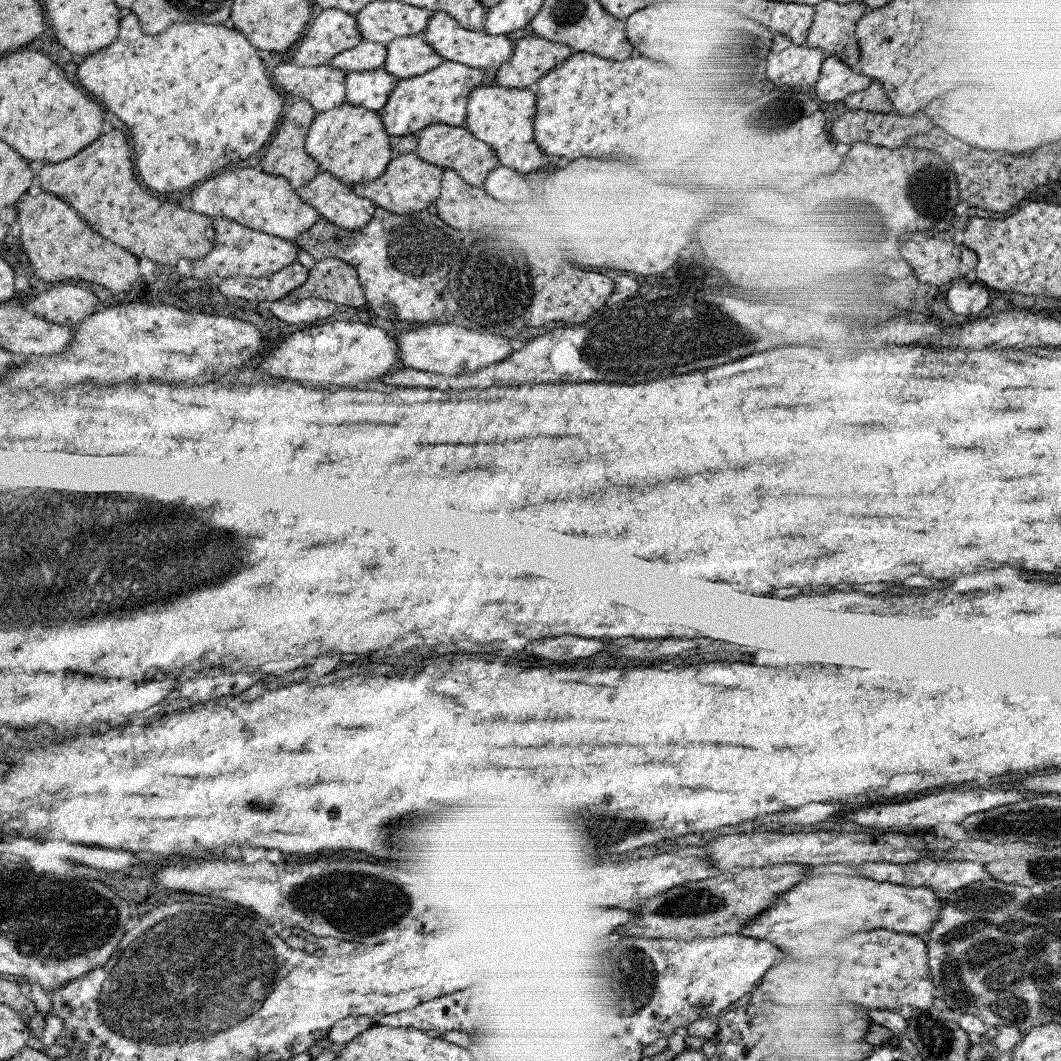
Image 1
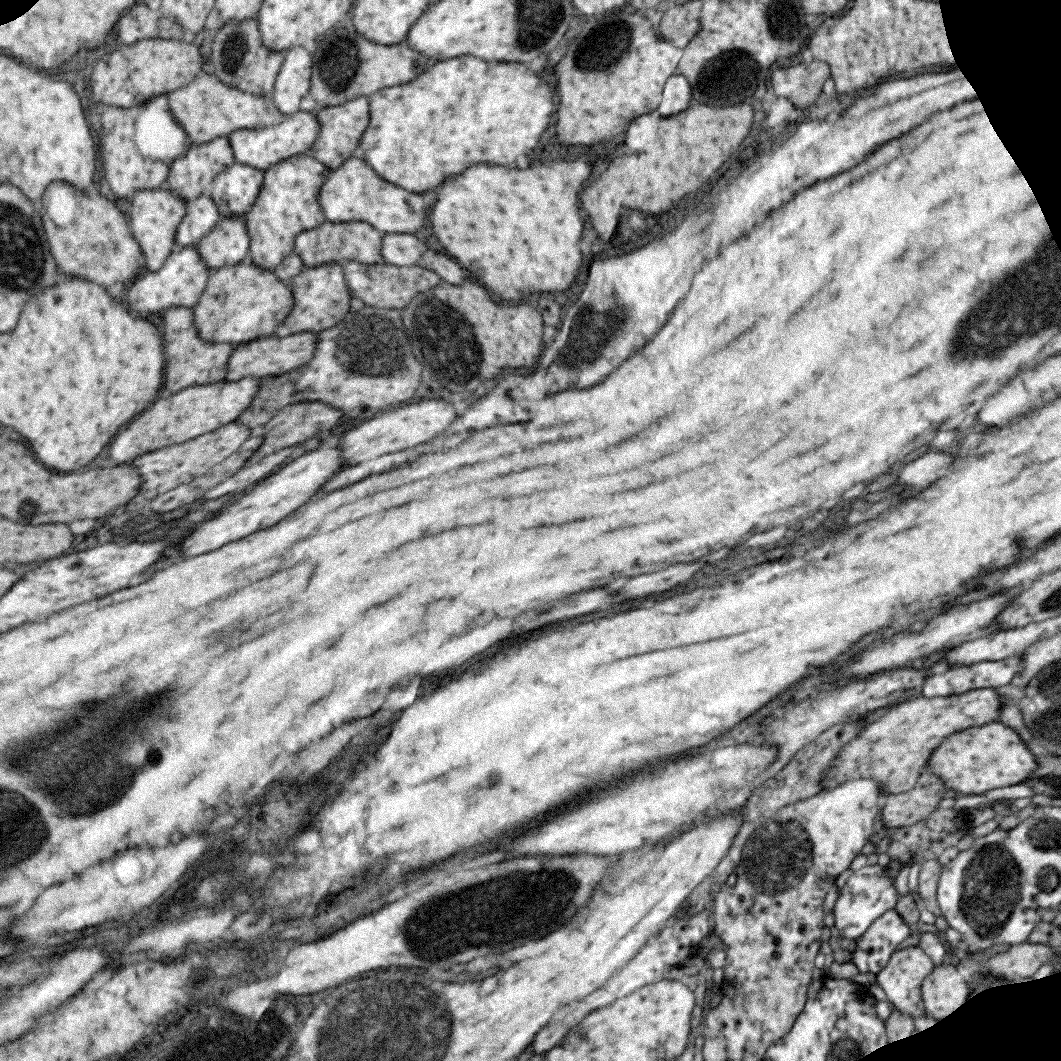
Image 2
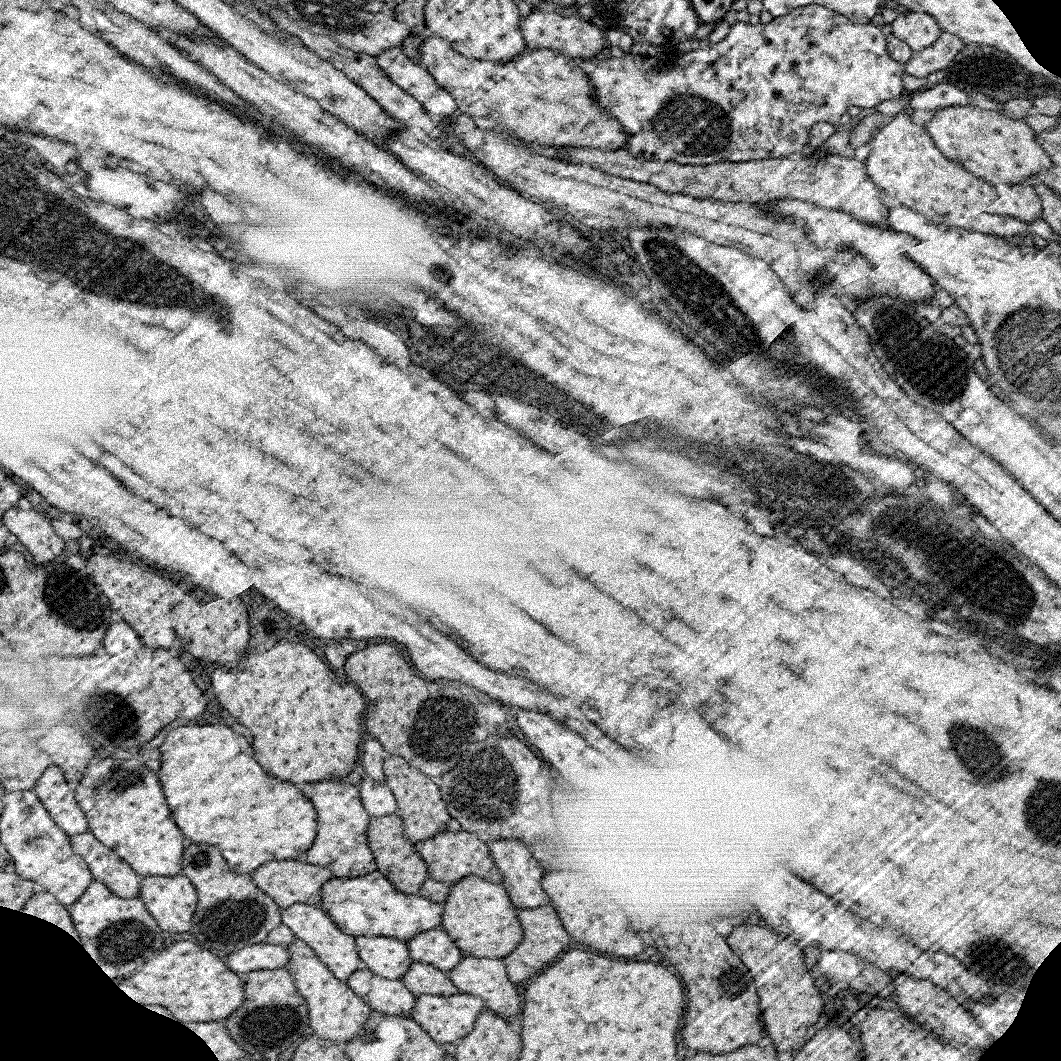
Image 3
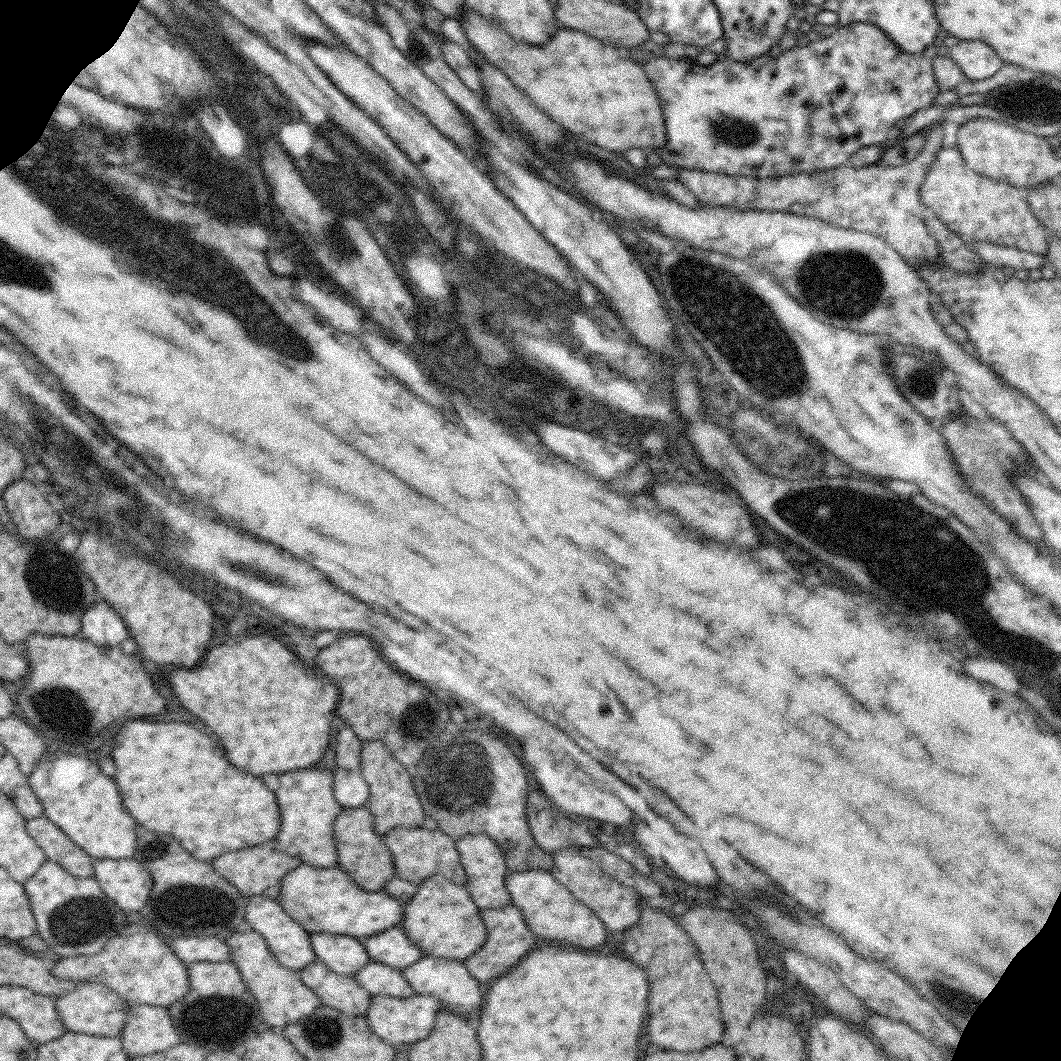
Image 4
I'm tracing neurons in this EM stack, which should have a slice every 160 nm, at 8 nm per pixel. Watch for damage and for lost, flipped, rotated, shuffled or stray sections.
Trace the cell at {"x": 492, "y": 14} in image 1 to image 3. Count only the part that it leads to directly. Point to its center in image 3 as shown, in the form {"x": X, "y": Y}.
{"x": 258, "y": 956}

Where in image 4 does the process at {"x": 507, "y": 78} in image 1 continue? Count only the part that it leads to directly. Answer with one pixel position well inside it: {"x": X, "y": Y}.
{"x": 256, "y": 870}

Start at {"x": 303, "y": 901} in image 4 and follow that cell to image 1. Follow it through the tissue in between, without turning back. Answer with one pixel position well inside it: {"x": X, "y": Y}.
{"x": 442, "y": 97}

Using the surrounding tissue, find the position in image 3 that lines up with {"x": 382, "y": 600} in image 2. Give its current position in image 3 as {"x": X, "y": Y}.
{"x": 685, "y": 607}

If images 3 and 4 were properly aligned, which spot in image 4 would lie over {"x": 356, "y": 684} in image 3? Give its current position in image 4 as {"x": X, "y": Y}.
{"x": 335, "y": 680}

